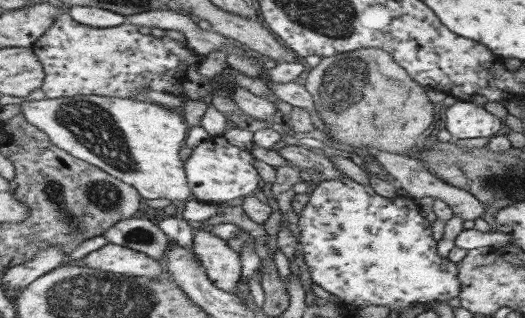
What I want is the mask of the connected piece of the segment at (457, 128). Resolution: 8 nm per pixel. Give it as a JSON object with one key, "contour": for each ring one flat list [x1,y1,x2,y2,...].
{"contour":[[456,101,447,108,445,127,457,139,493,138,506,131,500,117,494,117,480,104,467,101]]}

